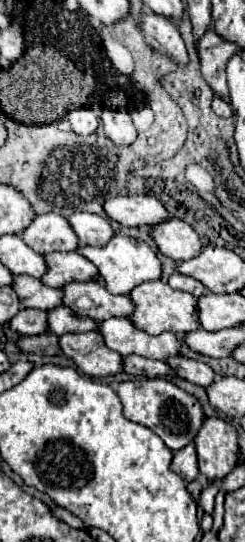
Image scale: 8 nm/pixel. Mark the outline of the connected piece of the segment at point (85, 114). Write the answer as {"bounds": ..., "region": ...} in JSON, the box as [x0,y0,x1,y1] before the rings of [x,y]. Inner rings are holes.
{"bounds":[68,108,98,136],"region":[[[78,108],[78,110],[72,110],[68,114],[68,120],[72,124],[72,130],[76,134],[82,134],[82,136],[90,136],[96,132],[98,128],[98,112],[92,110],[92,108]]]}

